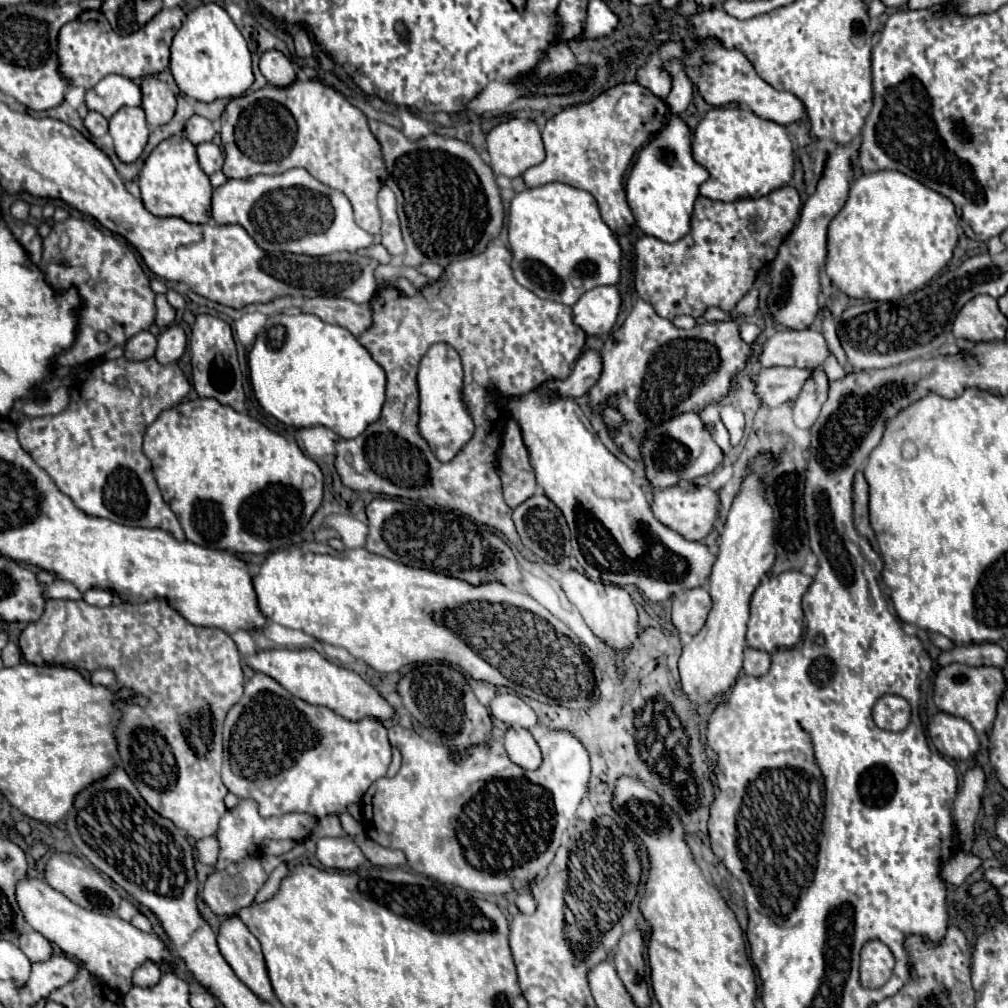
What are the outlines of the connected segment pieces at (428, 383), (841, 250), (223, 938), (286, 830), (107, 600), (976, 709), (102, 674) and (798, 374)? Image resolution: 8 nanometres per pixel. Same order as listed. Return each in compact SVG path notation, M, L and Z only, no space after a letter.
M433 344L419 362L417 386L419 386L419 434L427 440L437 460L449 462L457 454L457 450L461 450L471 440L475 430L461 396L463 368L455 348L451 348L449 344Z
M897 170L863 174L851 184L845 206L829 224L825 272L831 282L851 298L877 302L899 300L901 296L923 288L947 266L953 256L953 248L957 246L957 222L959 218L953 202L919 180Z
M229 916L219 924L217 946L221 948L221 954L225 956L233 972L237 972L239 980L253 988L253 992L257 992L261 1000L271 1002L275 998L263 962L261 944L239 920L239 916Z
M247 798L247 800L241 800L235 808L227 810L227 814L221 818L219 822L219 830L217 830L217 840L219 840L219 846L221 846L221 854L219 854L219 860L217 860L217 868L225 868L227 864L233 864L237 860L241 860L243 856L251 854L257 850L259 842L265 840L265 838L289 838L289 840L295 840L295 842L305 842L311 834L311 830L315 828L315 816L313 814L301 814L301 812L291 812L291 814L285 814L285 816L279 816L279 818L263 818L259 814L259 806L255 800Z
M89 590L83 594L83 600L91 606L109 606L111 604L111 592L107 590Z
M955 662L955 664L943 666L937 672L933 700L935 700L935 704L941 712L963 718L979 734L987 734L993 726L995 716L997 716L997 702L999 702L1001 694L1005 692L1005 688L1007 688L1007 682L1005 682L1005 676L1003 676L1001 668L993 668L993 666L991 668L987 668L987 666L973 668L973 666Z
M97 670L91 674L91 684L99 684L105 688L113 688L115 686L115 676L109 670Z
M763 368L757 376L757 396L761 398L763 404L775 408L781 404L791 404L807 378L811 378L811 370L801 370L801 368Z

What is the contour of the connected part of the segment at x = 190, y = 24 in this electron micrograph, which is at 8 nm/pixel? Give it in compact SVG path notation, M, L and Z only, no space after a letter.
M203 4L185 16L185 22L173 36L171 72L179 90L201 102L237 98L253 84L247 40L227 12L217 4Z

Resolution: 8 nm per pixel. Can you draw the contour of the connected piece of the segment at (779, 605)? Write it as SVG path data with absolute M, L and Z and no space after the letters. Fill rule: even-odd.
M789 570L777 576L765 578L751 598L751 618L747 626L747 644L751 648L773 652L777 648L791 648L803 636L803 612L801 612L801 596L807 592L809 584L813 582L811 576Z

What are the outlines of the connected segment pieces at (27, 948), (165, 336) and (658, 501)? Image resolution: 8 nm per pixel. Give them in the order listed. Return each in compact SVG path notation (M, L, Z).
M25 932L25 934L19 934L19 948L23 950L23 954L25 954L31 962L47 960L47 958L53 954L51 942L45 940L39 932Z
M177 324L163 328L161 334L157 336L157 340L159 342L157 342L155 358L159 364L169 364L169 362L179 360L185 352L185 346L187 346L187 336L185 336L183 328Z
M677 484L673 488L655 490L653 514L667 528L681 534L685 540L699 542L713 530L713 524L715 524L717 514L719 514L719 494L707 486L685 486L685 484L683 484L683 488Z

